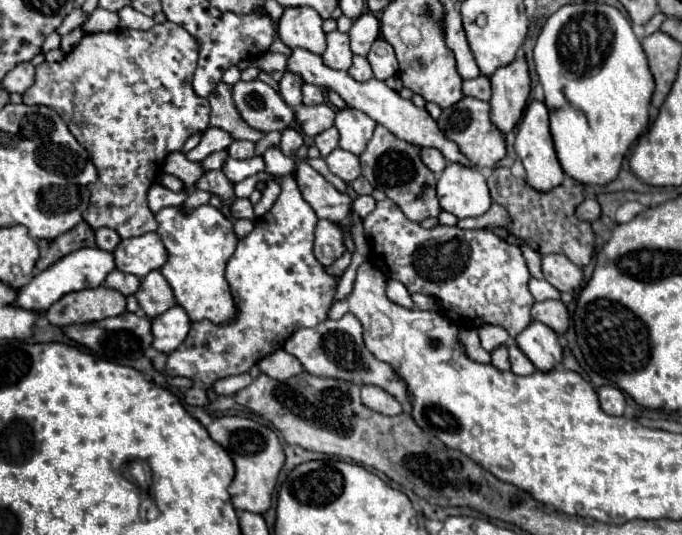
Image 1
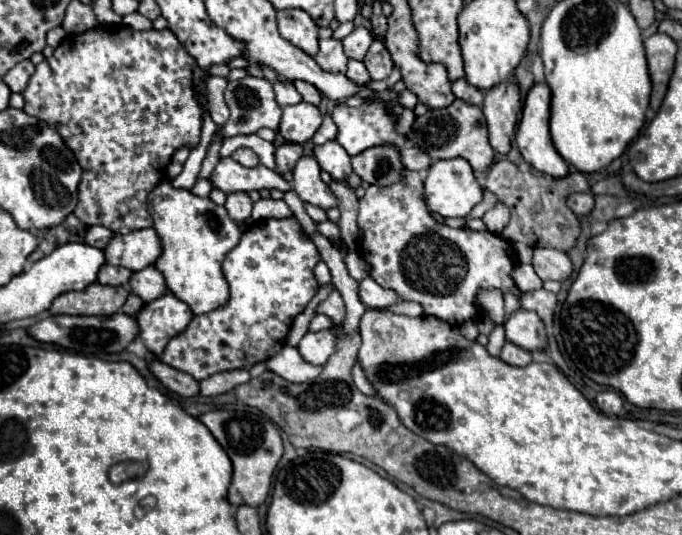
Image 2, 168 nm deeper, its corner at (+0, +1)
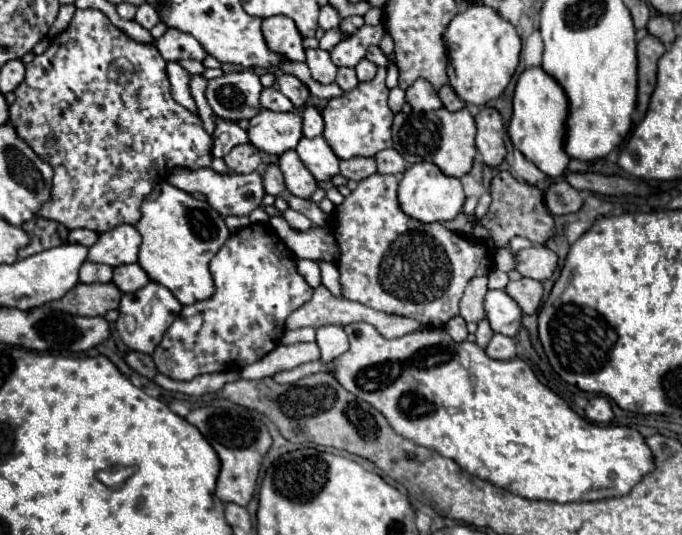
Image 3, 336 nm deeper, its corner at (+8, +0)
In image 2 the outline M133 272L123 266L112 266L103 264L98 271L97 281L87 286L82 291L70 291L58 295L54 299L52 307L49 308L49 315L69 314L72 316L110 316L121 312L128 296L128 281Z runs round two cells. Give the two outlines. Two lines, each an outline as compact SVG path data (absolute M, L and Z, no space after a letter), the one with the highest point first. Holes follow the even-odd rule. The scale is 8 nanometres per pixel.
M103 264L98 271L97 282L103 285L128 287L128 281L133 272L123 266Z
M94 281L82 291L58 295L49 308L49 315L110 316L121 312L128 296L128 287L103 285Z

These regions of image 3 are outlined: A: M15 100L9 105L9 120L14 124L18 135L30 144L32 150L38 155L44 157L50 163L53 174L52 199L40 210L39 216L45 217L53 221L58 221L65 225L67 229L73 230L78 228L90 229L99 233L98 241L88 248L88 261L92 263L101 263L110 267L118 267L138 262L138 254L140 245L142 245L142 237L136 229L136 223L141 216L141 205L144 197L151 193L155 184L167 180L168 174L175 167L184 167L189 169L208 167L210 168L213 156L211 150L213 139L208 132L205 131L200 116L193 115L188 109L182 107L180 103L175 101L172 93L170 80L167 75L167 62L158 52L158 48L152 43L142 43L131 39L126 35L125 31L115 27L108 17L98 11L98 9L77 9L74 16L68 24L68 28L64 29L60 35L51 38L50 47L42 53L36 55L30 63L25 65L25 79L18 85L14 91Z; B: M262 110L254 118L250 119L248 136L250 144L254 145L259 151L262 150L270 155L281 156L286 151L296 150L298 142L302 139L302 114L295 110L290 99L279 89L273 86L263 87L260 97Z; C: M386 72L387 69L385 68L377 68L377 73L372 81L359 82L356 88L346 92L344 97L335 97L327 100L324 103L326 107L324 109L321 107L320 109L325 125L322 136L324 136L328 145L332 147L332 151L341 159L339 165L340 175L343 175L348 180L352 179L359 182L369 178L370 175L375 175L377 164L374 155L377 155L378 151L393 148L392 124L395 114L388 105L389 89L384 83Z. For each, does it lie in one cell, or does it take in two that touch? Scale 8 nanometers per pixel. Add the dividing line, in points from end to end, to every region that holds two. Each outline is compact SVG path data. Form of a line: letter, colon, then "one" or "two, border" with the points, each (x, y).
A: two, border (134, 226), (124, 223), (115, 226), (111, 230), (99, 233)
B: two, border (262, 108), (278, 111), (294, 110)
C: two, border (373, 157), (358, 155), (341, 160)

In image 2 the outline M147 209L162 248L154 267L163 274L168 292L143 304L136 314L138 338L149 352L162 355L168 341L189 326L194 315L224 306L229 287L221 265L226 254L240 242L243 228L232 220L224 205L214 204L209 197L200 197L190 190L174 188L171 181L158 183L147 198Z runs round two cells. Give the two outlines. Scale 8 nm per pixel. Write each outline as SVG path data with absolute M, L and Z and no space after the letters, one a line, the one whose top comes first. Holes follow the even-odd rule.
M171 181L158 183L147 198L147 209L162 248L154 267L163 274L168 291L186 302L193 314L204 314L224 306L229 287L221 265L226 254L240 242L243 228L232 220L224 205L214 204L190 190L174 188Z
M168 291L164 296L143 304L136 314L135 320L139 329L137 337L150 353L159 357L168 341L181 334L194 315L186 302Z

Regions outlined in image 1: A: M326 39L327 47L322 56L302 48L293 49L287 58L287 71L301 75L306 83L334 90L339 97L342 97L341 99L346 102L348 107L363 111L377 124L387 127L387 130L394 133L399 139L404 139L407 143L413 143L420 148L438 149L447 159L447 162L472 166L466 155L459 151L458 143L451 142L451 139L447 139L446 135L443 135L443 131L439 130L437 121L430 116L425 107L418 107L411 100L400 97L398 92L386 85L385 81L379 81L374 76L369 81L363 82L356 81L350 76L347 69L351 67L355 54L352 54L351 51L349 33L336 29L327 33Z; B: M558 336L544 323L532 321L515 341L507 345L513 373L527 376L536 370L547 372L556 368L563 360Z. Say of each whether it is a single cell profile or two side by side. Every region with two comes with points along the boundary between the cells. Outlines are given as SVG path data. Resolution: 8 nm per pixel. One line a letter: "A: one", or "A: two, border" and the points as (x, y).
A: two, border (322, 56), (321, 59), (329, 66), (346, 70)
B: two, border (515, 341), (524, 355), (536, 369)

